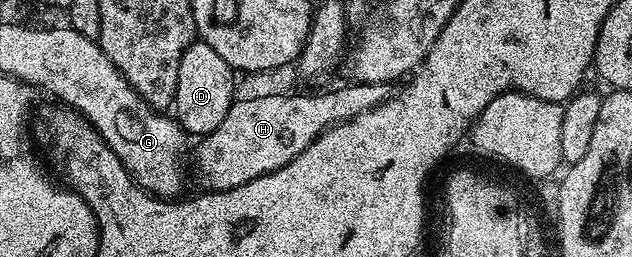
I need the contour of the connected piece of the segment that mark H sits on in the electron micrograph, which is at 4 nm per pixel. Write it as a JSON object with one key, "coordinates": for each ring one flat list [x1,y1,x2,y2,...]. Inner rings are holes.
{"coordinates":[[347,82,344,88,339,88,336,92,319,92,316,96,251,96,248,100,236,99,225,120,212,133,198,141,199,149,196,152,194,149,193,164,195,160,199,176,207,183,204,185,208,189,224,192,237,186,245,186,245,182,253,182,253,178,261,178,293,162,293,158,304,152,325,129,352,120,357,114,372,112,378,104,384,104,392,92,391,84]]}

